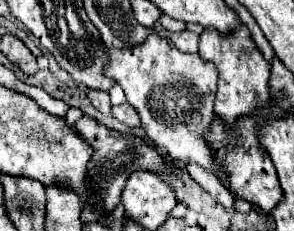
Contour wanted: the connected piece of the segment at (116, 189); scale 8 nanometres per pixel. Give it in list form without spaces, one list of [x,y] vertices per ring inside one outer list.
[[[88,115],[78,119],[74,123],[74,129],[80,133],[82,139],[86,139],[94,147],[94,155],[92,155],[92,159],[88,163],[88,177],[92,181],[92,187],[98,193],[104,195],[104,209],[106,209],[106,213],[112,211],[118,205],[120,193],[122,193],[124,183],[130,177],[130,173],[134,173],[136,169],[148,169],[152,173],[164,173],[164,157],[158,153],[158,149],[146,145],[136,135],[116,133],[114,129],[108,129],[106,125],[100,125],[98,121],[94,121]]]

